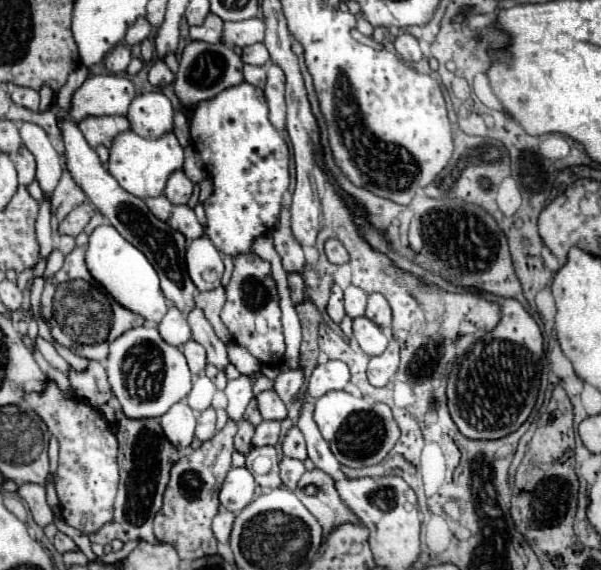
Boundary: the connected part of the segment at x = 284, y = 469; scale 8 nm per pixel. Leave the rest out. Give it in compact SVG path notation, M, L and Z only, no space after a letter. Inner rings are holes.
M284 457L284 459L280 461L282 481L284 481L284 485L290 487L290 489L296 489L296 481L302 477L304 471L306 471L306 469L304 469L304 463L302 463L302 461L288 459L288 457Z

